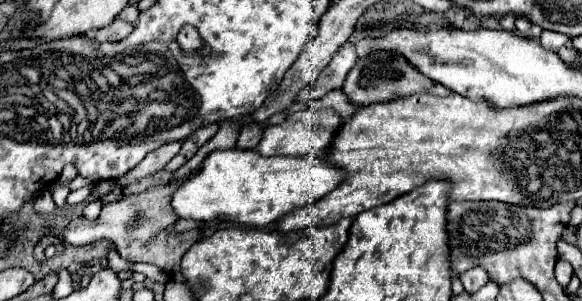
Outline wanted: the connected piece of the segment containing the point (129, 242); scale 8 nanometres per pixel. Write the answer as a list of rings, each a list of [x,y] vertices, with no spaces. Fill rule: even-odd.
[[[182,180],[178,182],[172,182],[172,184],[166,184],[166,186],[154,186],[138,196],[126,196],[118,202],[110,202],[110,204],[104,204],[102,206],[102,212],[96,220],[88,220],[84,216],[80,218],[74,218],[60,234],[60,242],[64,244],[72,244],[72,246],[82,246],[82,244],[92,244],[92,242],[98,242],[102,238],[110,238],[116,248],[118,248],[118,254],[126,260],[132,260],[132,262],[148,262],[148,264],[154,264],[158,268],[162,268],[164,272],[168,272],[172,276],[172,280],[176,282],[184,282],[184,278],[180,276],[180,256],[198,240],[200,236],[200,230],[190,230],[190,232],[184,232],[184,234],[170,234],[168,232],[168,226],[172,226],[178,218],[176,216],[154,216],[156,214],[156,208],[160,212],[160,208],[166,208],[168,206],[168,196],[182,184]],[[152,196],[158,196],[158,206],[152,206],[148,204]]]

